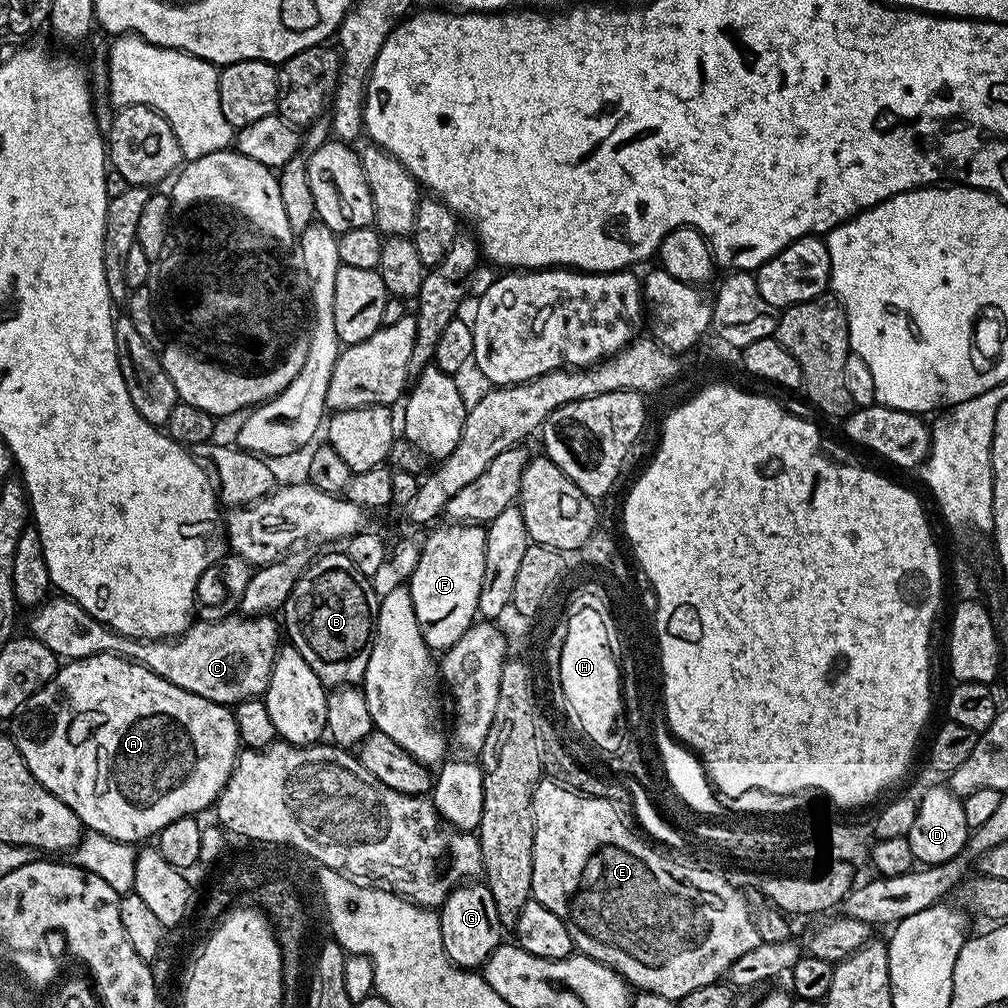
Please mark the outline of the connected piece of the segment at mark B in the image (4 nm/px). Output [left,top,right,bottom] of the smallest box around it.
[283,553,379,688]

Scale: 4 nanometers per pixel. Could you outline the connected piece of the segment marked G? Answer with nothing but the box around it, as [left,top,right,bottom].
[438,882,502,969]

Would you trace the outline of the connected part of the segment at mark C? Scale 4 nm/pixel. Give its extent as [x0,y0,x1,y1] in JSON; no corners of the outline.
[27,598,282,706]

